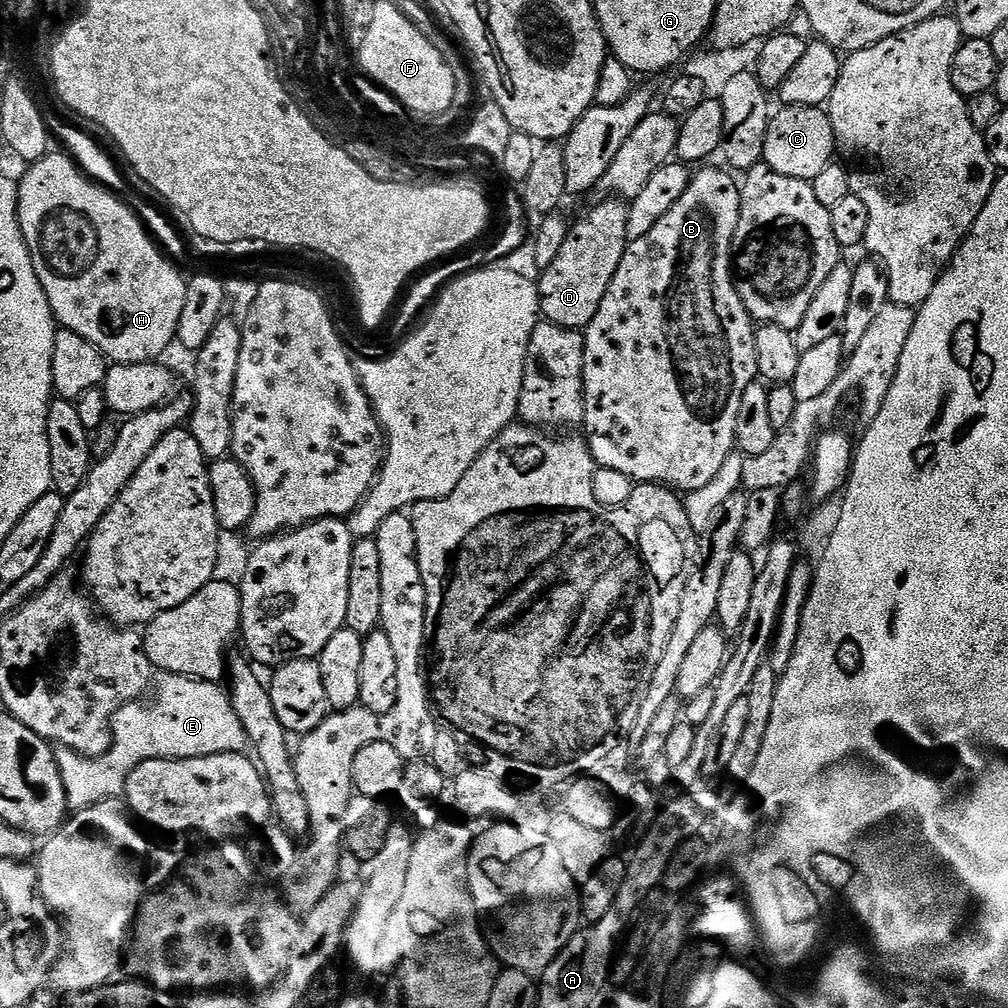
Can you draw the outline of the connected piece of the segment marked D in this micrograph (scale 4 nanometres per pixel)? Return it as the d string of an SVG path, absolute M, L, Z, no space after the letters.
M604 198L601 201L601 204L596 204L589 210L585 220L580 220L577 224L575 221L569 227L566 242L562 242L562 250L558 250L558 258L554 258L554 262L550 262L550 266L539 273L540 311L543 319L549 320L551 324L577 330L587 328L594 314L598 314L598 306L602 306L602 298L606 290L610 290L610 282L629 246L626 230L628 204L620 198Z

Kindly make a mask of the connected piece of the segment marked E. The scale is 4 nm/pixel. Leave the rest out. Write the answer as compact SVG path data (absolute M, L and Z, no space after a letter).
M160 674L154 680L155 692L153 700L134 700L117 710L112 719L112 745L106 754L83 756L73 748L60 746L55 749L68 806L73 813L123 797L130 770L147 760L181 760L222 752L243 753L249 747L246 730L242 722L238 722L238 714L234 714L232 699L219 683L196 680L192 676Z

